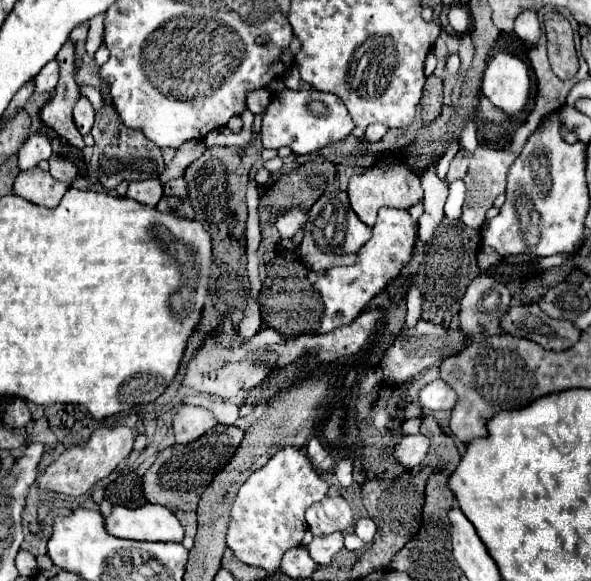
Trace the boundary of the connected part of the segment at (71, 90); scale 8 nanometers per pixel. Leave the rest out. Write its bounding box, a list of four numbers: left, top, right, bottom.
[40,40,84,150]

